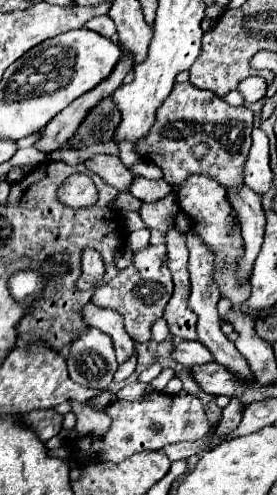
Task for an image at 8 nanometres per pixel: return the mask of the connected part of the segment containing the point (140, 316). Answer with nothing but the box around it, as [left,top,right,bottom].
[95,246,173,342]

